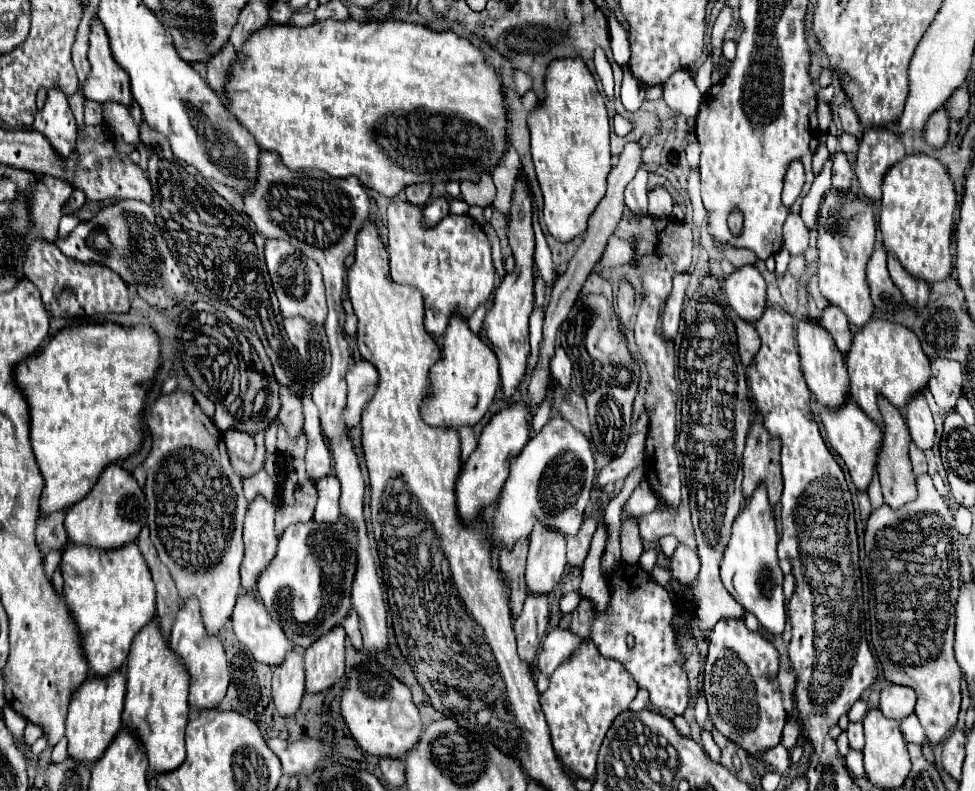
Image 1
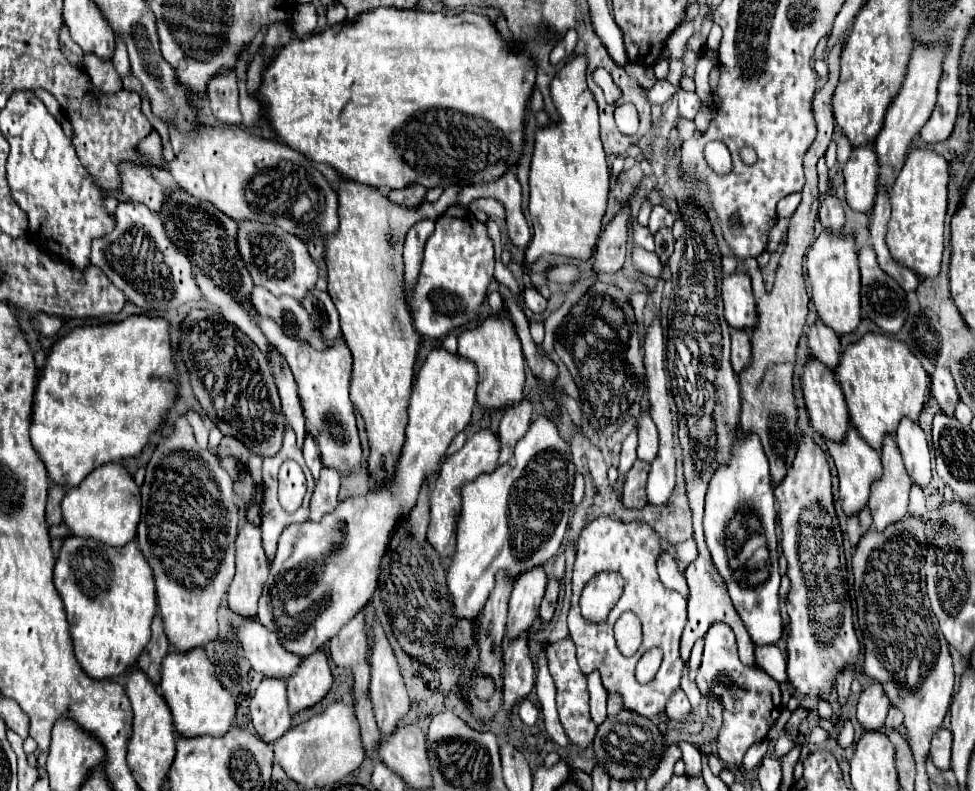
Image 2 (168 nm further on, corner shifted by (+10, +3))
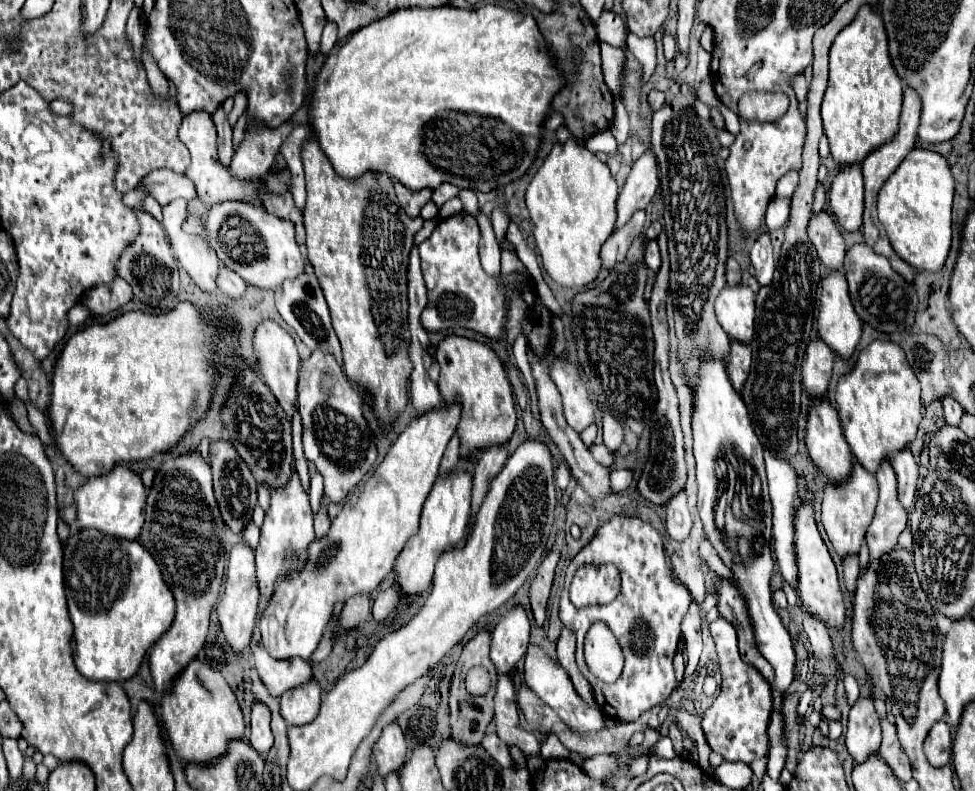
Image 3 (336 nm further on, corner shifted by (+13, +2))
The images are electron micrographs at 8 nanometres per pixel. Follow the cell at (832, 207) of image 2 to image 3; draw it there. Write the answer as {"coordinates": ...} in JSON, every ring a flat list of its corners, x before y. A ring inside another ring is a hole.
{"coordinates":[[821,211,811,217,807,233,811,237,811,243,815,245,821,263,827,269,843,269,845,259,845,239,841,235,839,225,835,223,833,215,827,211]]}

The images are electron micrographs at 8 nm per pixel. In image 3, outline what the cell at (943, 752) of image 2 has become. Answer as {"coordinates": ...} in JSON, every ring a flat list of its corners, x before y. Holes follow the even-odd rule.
{"coordinates":[[939,721,931,727,925,739,925,755,933,767,943,767,951,757,951,727,947,721]]}

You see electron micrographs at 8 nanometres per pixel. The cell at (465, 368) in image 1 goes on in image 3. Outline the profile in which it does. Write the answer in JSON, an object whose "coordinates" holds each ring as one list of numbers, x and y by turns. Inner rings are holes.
{"coordinates":[[457,401,453,403,443,403,435,409,429,409,425,413,419,413,411,419,407,429,397,437,397,441,391,445,389,453,381,461,381,465,375,469,373,477,357,485,355,493,351,499,343,505,339,515,331,521,329,533,321,539,315,539,307,547,307,561,301,569,291,571,287,577,281,577,279,583,275,585,275,593,267,601,265,611,259,617,259,631,261,631,261,641,267,653,275,659,291,659,291,657,303,657,309,659,315,647,319,645,323,631,327,623,333,619,335,605,337,603,347,603,349,599,357,595,371,595,381,581,391,573,403,545,411,535,415,535,419,527,419,515,423,511,423,503,439,475,439,465,443,459,443,451,457,431,461,419,461,405]]}

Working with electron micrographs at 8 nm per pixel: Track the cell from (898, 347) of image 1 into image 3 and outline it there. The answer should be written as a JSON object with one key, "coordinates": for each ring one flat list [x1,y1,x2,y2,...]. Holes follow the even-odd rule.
{"coordinates":[[871,341,859,353,851,373,839,379,835,395,845,439,853,455,867,471,875,473,885,457,901,451,915,439,917,425,923,417,921,385,897,343]]}

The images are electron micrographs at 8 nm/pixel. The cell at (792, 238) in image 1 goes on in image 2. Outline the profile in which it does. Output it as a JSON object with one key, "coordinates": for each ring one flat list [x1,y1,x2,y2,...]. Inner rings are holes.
{"coordinates":[[788,194,786,198,782,198,782,202,778,202,778,218,790,218,794,214,794,210,800,204,800,194]]}

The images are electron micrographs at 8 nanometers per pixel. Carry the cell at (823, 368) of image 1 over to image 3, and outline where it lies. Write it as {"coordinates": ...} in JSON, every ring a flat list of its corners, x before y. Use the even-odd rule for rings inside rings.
{"coordinates":[[813,397,813,405,811,405,811,411,807,415,807,437,805,437,805,443,807,443,809,457,813,459,813,463,831,481,843,481,851,473,853,453,849,449,849,443,845,441,845,435,843,435,843,429,841,429,841,421,839,421,839,413,825,397]]}

